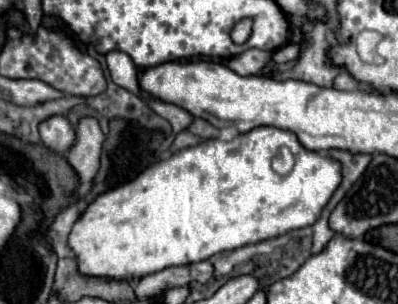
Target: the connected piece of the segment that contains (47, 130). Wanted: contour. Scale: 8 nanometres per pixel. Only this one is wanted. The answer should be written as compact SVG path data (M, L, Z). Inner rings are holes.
M50 116L38 126L42 142L54 152L62 154L74 144L74 128L70 126L66 116Z

